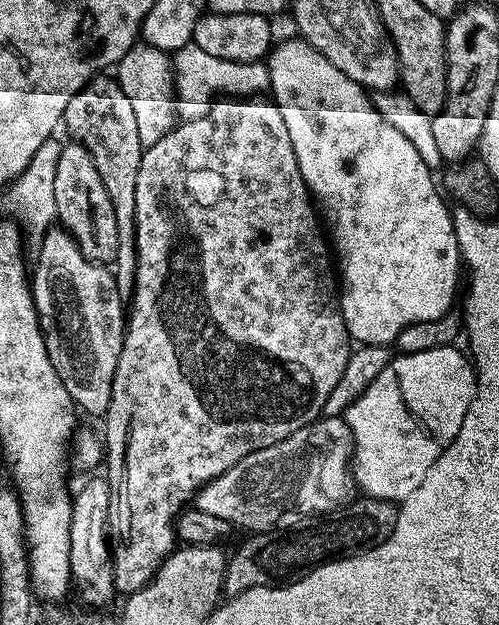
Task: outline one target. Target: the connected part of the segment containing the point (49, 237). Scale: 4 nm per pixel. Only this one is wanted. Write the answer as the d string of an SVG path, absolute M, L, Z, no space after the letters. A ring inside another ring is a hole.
M51 230L44 235L44 245L41 247L41 252L34 259L36 269L31 269L30 272L30 287L32 289L32 300L36 303L36 313L40 319L40 329L44 335L46 342L46 354L50 358L50 366L54 366L54 370L58 374L58 378L62 378L62 386L66 386L66 394L70 394L73 404L81 413L89 412L90 415L96 418L103 417L110 406L110 390L114 382L114 370L118 366L118 358L122 354L122 346L124 345L124 329L126 327L126 308L122 305L122 297L118 294L116 286L116 277L103 263L95 260L87 260L82 254L79 246L75 244L71 236L63 230Z

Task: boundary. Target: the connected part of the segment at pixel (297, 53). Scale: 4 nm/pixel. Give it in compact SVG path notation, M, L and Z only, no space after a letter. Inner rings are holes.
M302 38L295 39L284 40L281 44L279 41L266 57L270 74L268 83L270 96L282 114L282 122L286 122L286 130L290 133L290 146L294 146L294 158L298 158L298 170L302 170L302 178L326 225L326 232L330 237L335 259L338 261L338 299L344 319L344 328L357 345L391 345L398 340L402 330L412 323L436 321L454 306L455 300L452 299L456 296L456 283L459 280L461 283L462 280L462 261L458 238L454 234L452 225L452 214L449 205L444 205L445 197L438 184L438 189L436 189L436 184L432 181L433 169L428 168L426 162L422 162L418 150L414 150L414 146L398 130L394 130L394 126L390 126L390 122L386 122L386 118L382 118L373 97L371 100L368 97L371 95L361 88L358 82L354 82L346 74L342 74L342 70L338 70L338 66L334 66L334 62L330 62L318 50L314 50L314 46L310 46Z

